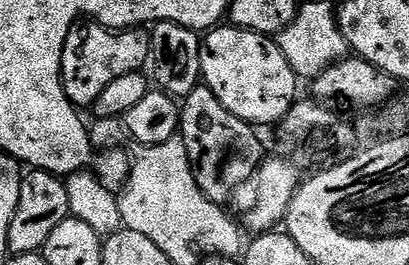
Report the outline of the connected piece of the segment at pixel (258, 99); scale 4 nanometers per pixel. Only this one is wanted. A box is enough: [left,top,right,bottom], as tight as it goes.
[201,25,301,124]

